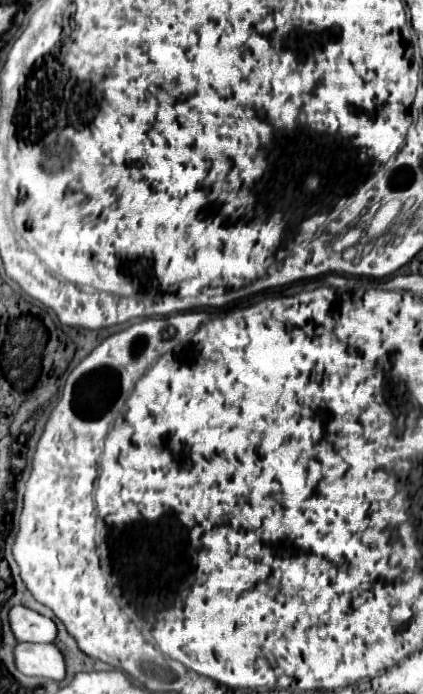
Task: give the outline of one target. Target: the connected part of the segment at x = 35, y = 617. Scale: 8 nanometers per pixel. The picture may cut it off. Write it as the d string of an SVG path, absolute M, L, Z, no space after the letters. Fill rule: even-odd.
M14 606L10 610L10 626L16 636L16 646L20 642L54 644L54 640L58 636L58 628L56 628L54 620L50 620L26 606Z

